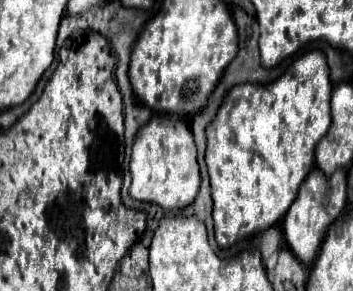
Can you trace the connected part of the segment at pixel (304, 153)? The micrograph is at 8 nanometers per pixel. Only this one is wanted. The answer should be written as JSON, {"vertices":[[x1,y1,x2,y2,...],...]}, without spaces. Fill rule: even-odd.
{"vertices":[[324,52,298,58,279,79,269,84,238,84,222,100,206,128,206,164,214,200,214,232,220,248,270,228,286,214,298,184,314,164,314,148,330,128,330,70]]}

